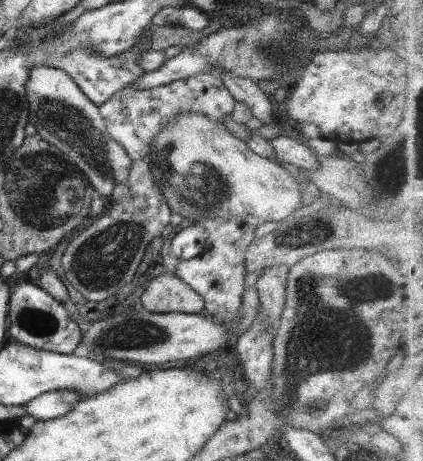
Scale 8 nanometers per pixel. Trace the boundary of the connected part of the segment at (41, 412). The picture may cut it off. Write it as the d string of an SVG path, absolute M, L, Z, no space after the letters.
M49 391L21 404L25 415L37 419L36 421L48 420L65 414L74 407L81 395L77 391Z

